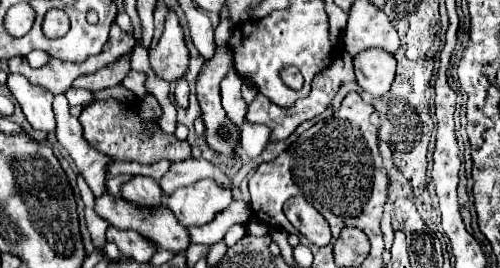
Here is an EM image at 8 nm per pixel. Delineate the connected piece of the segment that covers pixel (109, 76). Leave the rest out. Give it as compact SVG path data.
M122 55L120 59L116 59L114 63L106 65L104 69L92 73L92 75L84 75L74 79L72 87L82 87L88 91L96 91L96 89L106 89L106 87L114 87L120 85L122 79L130 73L130 55Z

